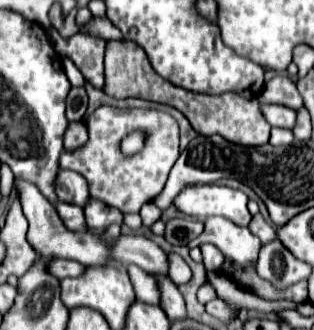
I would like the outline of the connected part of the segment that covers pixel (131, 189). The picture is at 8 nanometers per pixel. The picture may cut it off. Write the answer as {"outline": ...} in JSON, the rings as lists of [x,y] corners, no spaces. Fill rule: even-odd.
{"outline":[[[100,107],[88,119],[88,145],[78,149],[76,153],[64,151],[60,157],[62,169],[78,171],[86,177],[90,195],[110,207],[120,209],[122,213],[138,213],[140,207],[152,201],[166,185],[168,173],[176,163],[178,149],[178,123],[162,111],[154,109],[116,109],[116,107]],[[128,129],[144,129],[148,133],[148,145],[136,157],[124,157],[120,153],[120,137],[128,133]]]}

